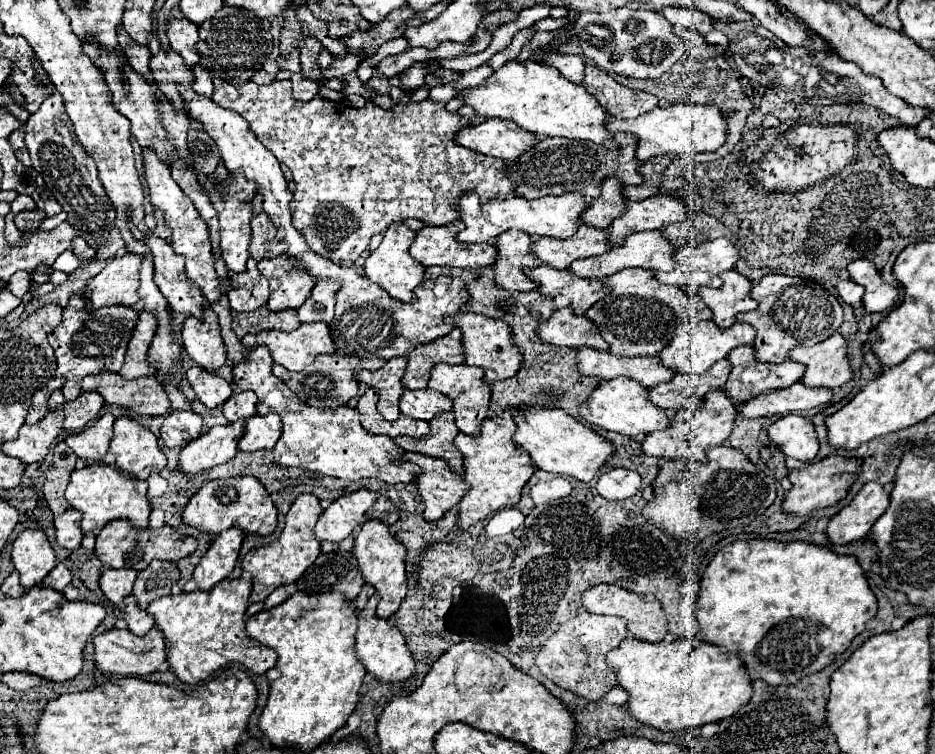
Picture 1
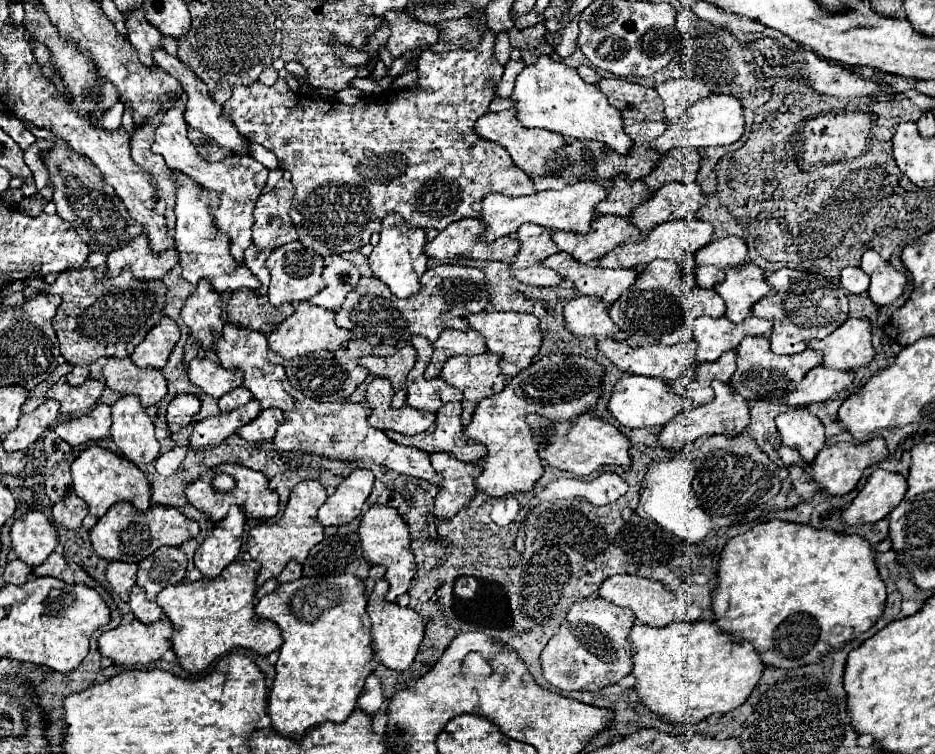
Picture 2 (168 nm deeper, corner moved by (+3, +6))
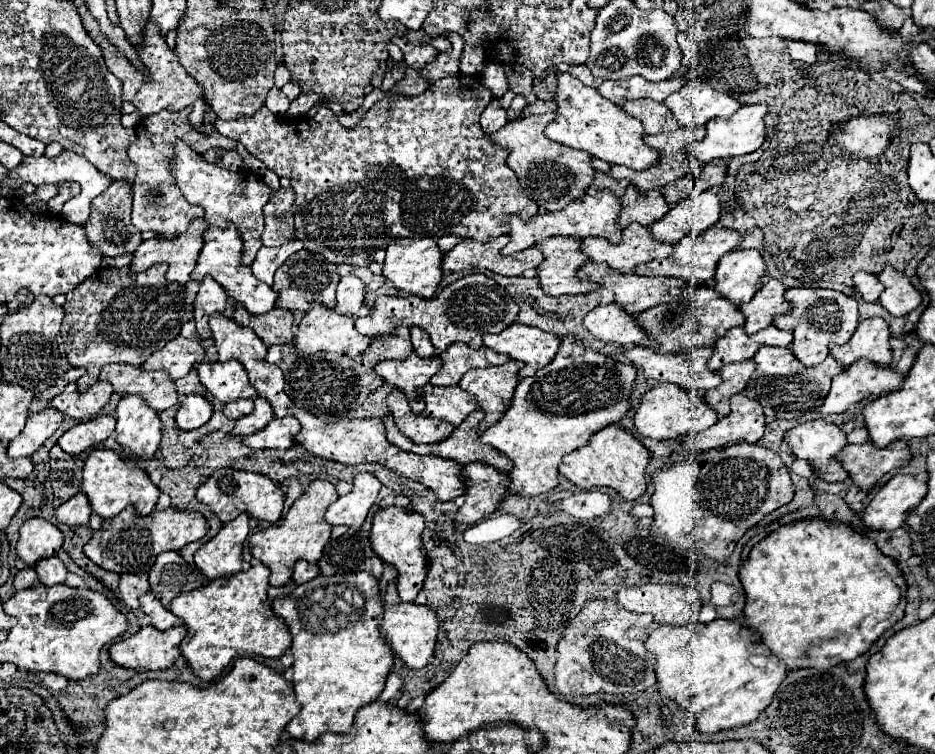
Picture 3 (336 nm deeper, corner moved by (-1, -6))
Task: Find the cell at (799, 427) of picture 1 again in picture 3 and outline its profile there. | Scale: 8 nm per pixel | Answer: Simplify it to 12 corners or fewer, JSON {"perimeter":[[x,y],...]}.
{"perimeter":[[813,420],[785,432],[795,458],[825,474],[847,478],[835,456],[847,446],[845,432]]}

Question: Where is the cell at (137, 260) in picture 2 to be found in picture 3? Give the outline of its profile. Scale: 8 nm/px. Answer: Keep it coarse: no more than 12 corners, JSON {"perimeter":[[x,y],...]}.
{"perimeter":[[203,218],[177,238],[141,242],[129,270],[167,262],[167,282],[189,282]]}

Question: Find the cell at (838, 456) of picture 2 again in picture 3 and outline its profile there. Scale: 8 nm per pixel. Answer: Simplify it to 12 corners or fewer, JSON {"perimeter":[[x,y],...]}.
{"perimeter":[[903,440],[885,448],[847,444],[837,460],[851,482],[871,490],[883,474],[909,464]]}

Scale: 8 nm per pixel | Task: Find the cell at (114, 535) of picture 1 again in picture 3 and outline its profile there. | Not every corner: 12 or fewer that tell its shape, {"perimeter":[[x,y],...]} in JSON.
{"perimeter":[[127,506],[85,544],[103,570],[149,572],[157,554],[203,538],[197,512]]}

